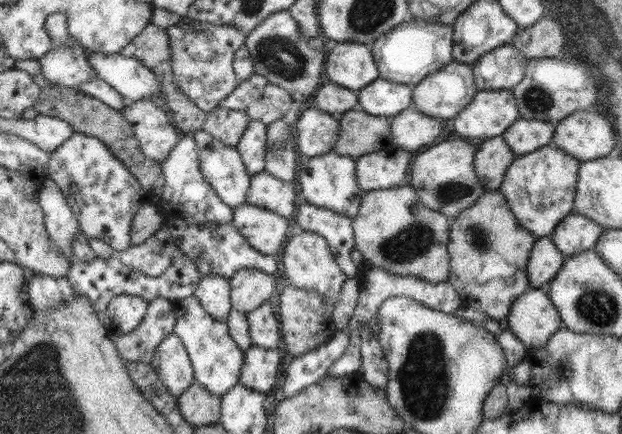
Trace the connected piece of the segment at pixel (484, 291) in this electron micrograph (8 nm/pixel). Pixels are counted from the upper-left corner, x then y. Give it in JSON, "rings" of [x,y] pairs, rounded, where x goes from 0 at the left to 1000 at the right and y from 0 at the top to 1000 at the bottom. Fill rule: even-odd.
{"rings":[[[783,438],[752,486],[736,502],[722,502],[719,576],[722,581],[723,638],[722,654],[741,684],[741,707],[780,719],[802,740],[815,733],[820,705],[836,677],[852,666],[847,608],[852,576],[859,571],[862,548],[842,530],[823,488],[815,479],[802,438]],[[775,581],[804,585],[804,599],[826,618],[826,631],[817,641],[788,641],[780,657],[768,650],[775,631]]]}

